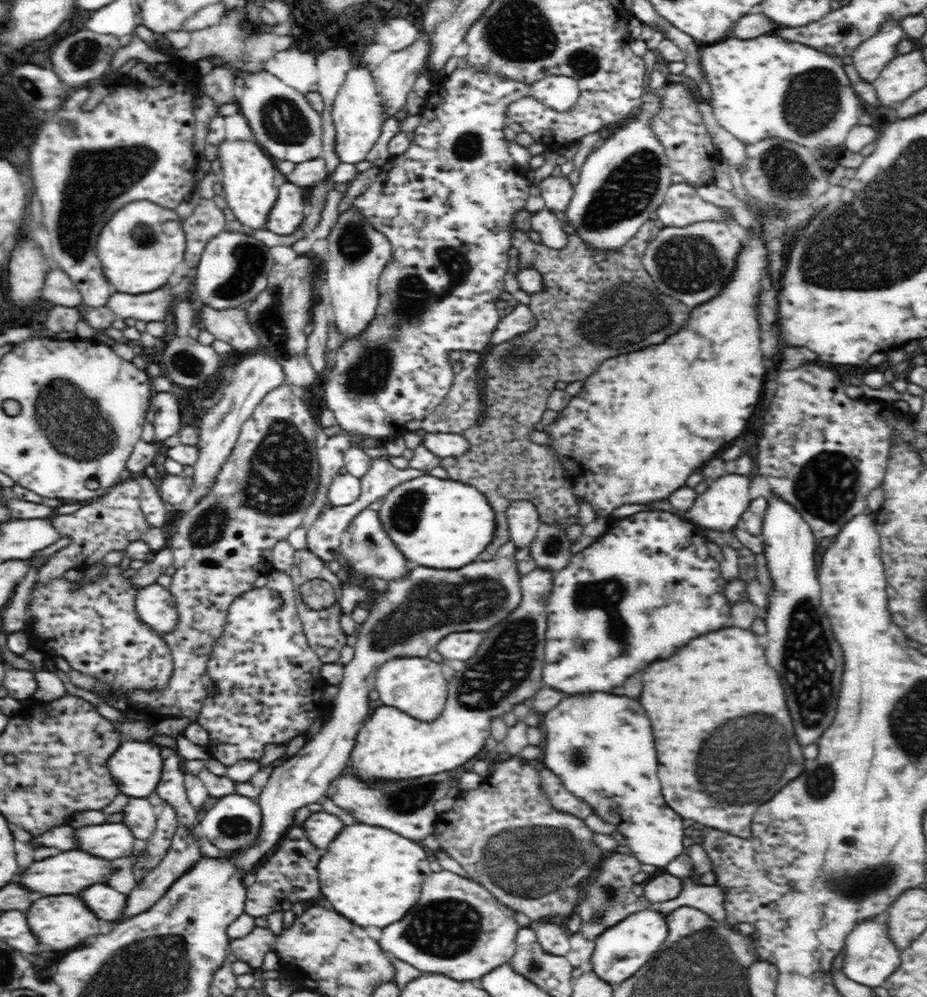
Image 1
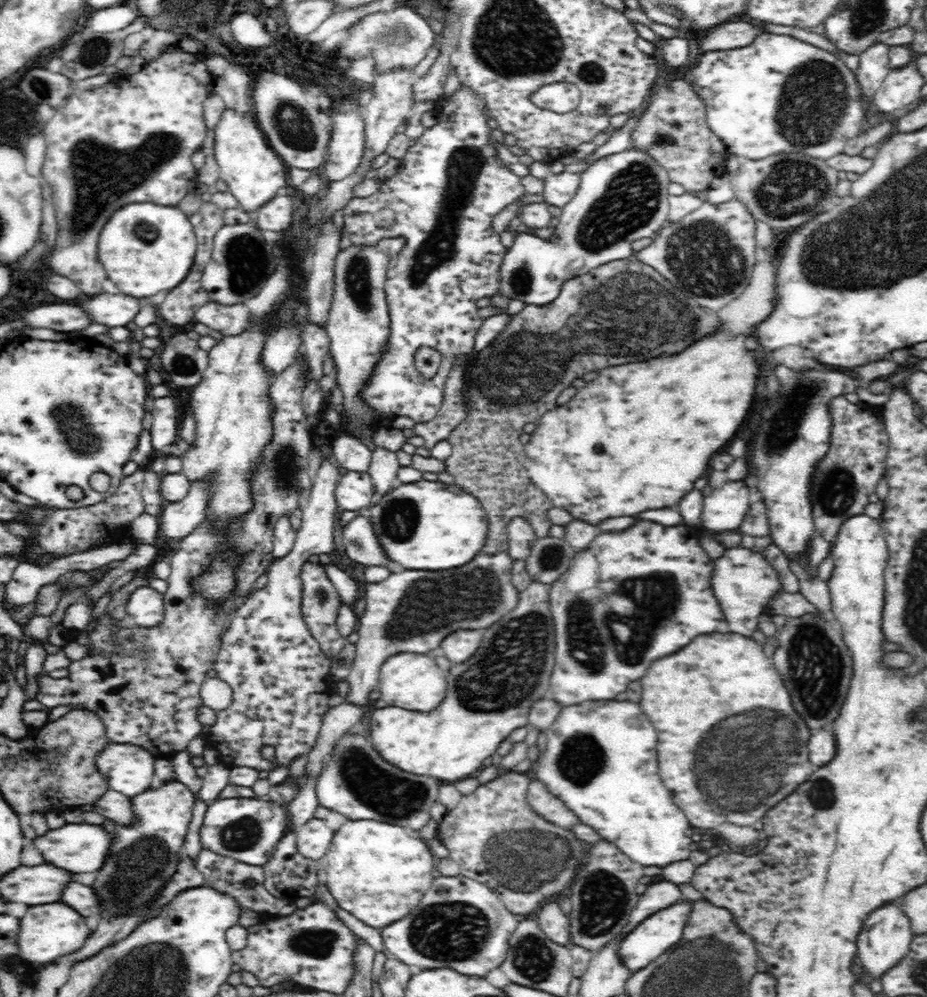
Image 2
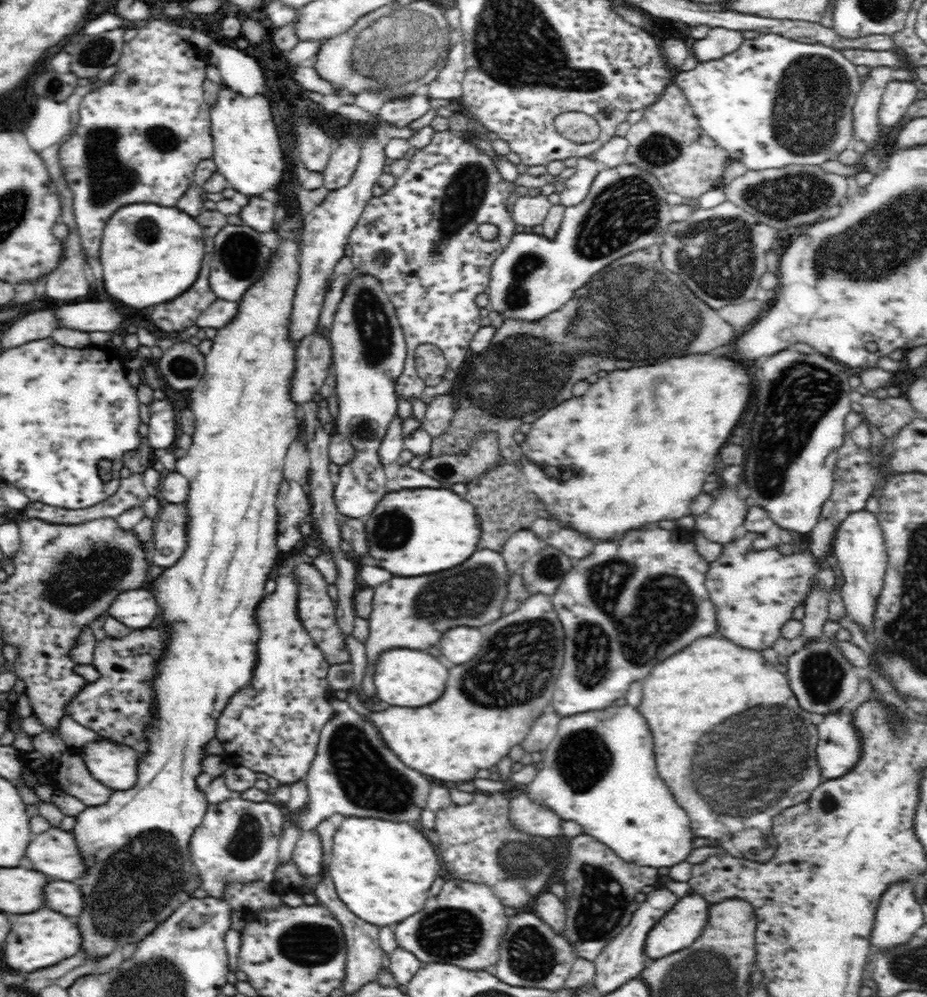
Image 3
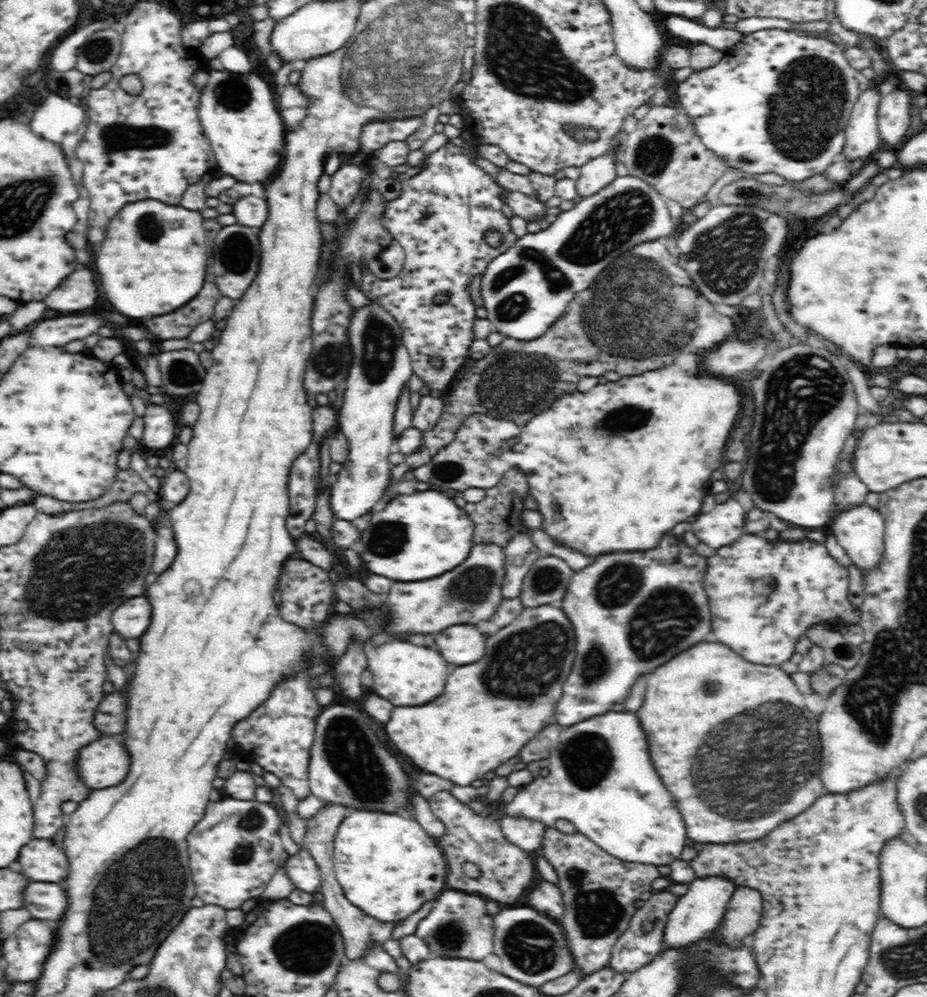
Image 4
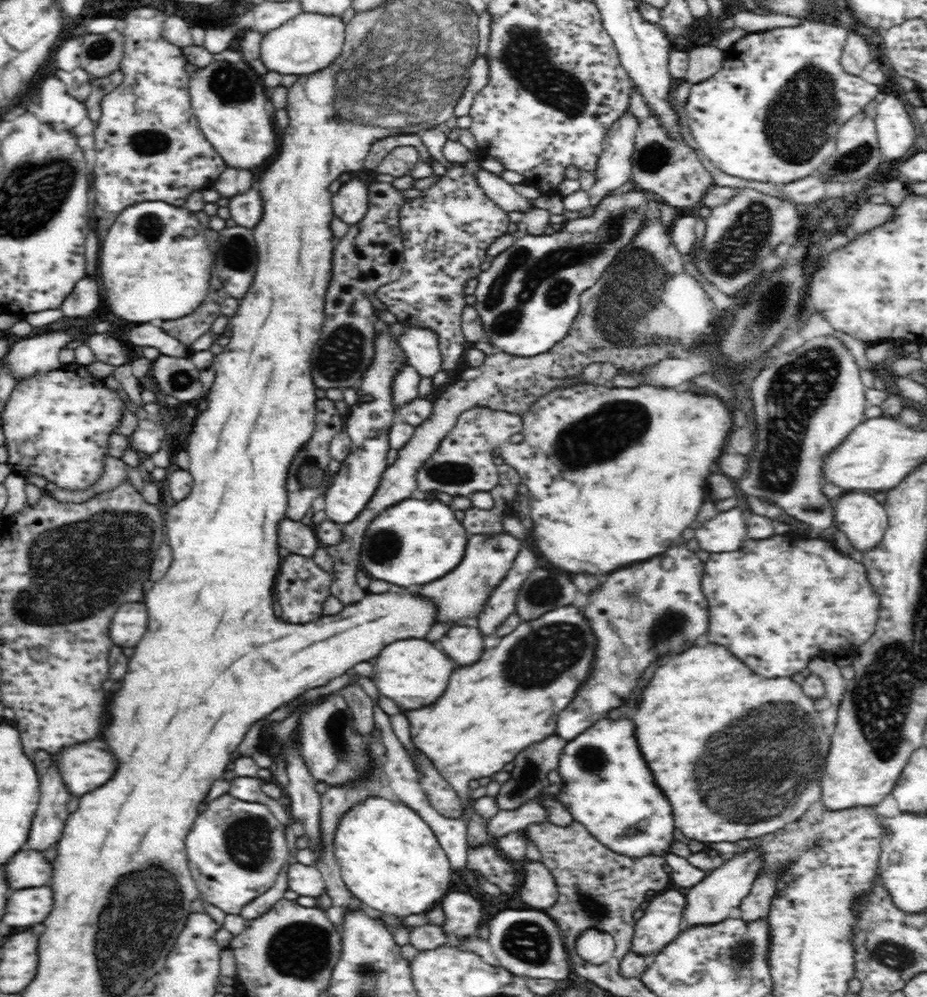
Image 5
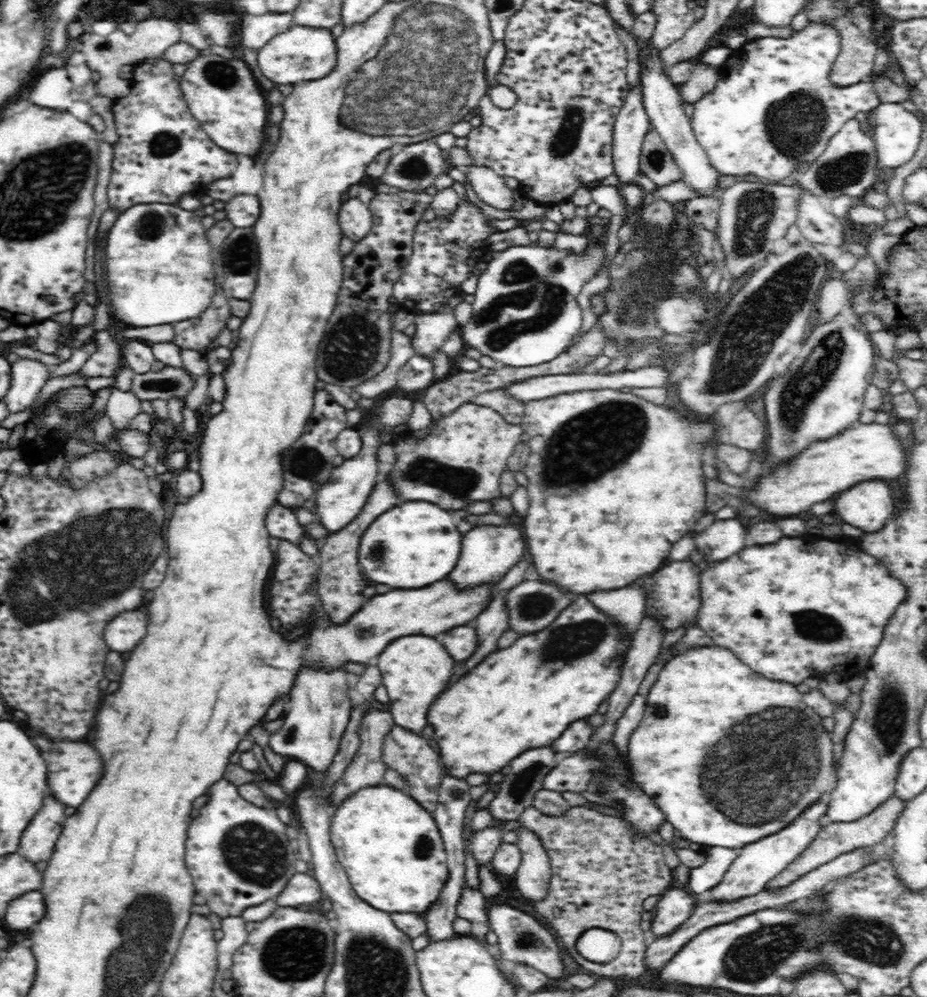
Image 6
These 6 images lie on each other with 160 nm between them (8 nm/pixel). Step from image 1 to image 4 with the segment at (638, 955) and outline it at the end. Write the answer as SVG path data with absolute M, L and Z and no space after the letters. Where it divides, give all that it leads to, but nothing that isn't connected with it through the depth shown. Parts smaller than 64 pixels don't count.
M703 877L694 879L688 885L686 894L678 897L678 902L666 920L664 943L666 949L684 949L686 946L694 945L699 941L704 941L725 915L726 907L730 897L737 890L737 885L725 877Z

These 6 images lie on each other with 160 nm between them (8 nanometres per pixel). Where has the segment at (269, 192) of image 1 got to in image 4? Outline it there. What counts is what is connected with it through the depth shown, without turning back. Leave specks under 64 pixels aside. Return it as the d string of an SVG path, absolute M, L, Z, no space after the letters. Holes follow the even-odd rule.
M212 71L206 92L200 92L198 112L203 131L211 142L219 174L232 174L240 182L266 182L278 168L284 148L282 118L270 86L256 74ZM230 80L230 82L228 82ZM230 84L230 86L228 86Z

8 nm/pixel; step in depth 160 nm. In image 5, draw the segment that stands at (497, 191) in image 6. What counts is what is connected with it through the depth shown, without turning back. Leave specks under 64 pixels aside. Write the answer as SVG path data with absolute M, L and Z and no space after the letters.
M482 168L475 177L485 195L491 198L502 210L506 212L518 210L518 212L525 213L534 208L530 199L516 192L514 185L508 183L501 175L493 174Z

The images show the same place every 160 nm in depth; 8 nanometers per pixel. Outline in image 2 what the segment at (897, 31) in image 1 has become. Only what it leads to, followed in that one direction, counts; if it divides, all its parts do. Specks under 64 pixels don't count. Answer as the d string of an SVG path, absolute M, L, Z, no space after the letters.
M885 42L874 43L865 52L858 55L858 67L852 70L863 94L865 110L868 110L868 102L874 96L874 92L882 86L882 82L890 70L890 47Z

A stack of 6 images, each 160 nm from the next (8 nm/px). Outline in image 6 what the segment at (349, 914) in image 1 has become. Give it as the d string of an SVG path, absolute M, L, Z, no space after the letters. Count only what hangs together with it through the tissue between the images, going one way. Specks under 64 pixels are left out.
M389 785L362 788L331 811L330 834L335 854L362 900L382 912L426 912L438 900L448 876L447 852L431 812L413 797Z

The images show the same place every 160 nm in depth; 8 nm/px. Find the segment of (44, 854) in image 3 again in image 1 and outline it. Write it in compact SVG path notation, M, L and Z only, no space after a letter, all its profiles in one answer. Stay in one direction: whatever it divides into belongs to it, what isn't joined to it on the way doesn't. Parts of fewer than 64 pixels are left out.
M124 822L83 826L75 830L75 838L79 848L106 861L136 854L140 842Z

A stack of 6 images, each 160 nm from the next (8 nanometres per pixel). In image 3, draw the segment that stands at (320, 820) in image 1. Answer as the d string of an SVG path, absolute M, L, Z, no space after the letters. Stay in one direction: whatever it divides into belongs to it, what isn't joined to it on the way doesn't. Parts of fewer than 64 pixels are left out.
M316 830L303 831L291 857L296 863L298 871L312 877L314 874L318 874L322 856L322 843L320 843L319 833Z

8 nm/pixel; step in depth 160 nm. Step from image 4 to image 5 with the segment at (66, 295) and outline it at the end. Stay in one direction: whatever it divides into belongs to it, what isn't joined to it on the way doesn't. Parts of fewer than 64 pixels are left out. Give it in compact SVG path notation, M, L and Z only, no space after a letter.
M86 276L66 296L66 300L62 302L60 310L66 316L88 316L98 308L98 300L100 300L100 296L98 296L96 280Z

